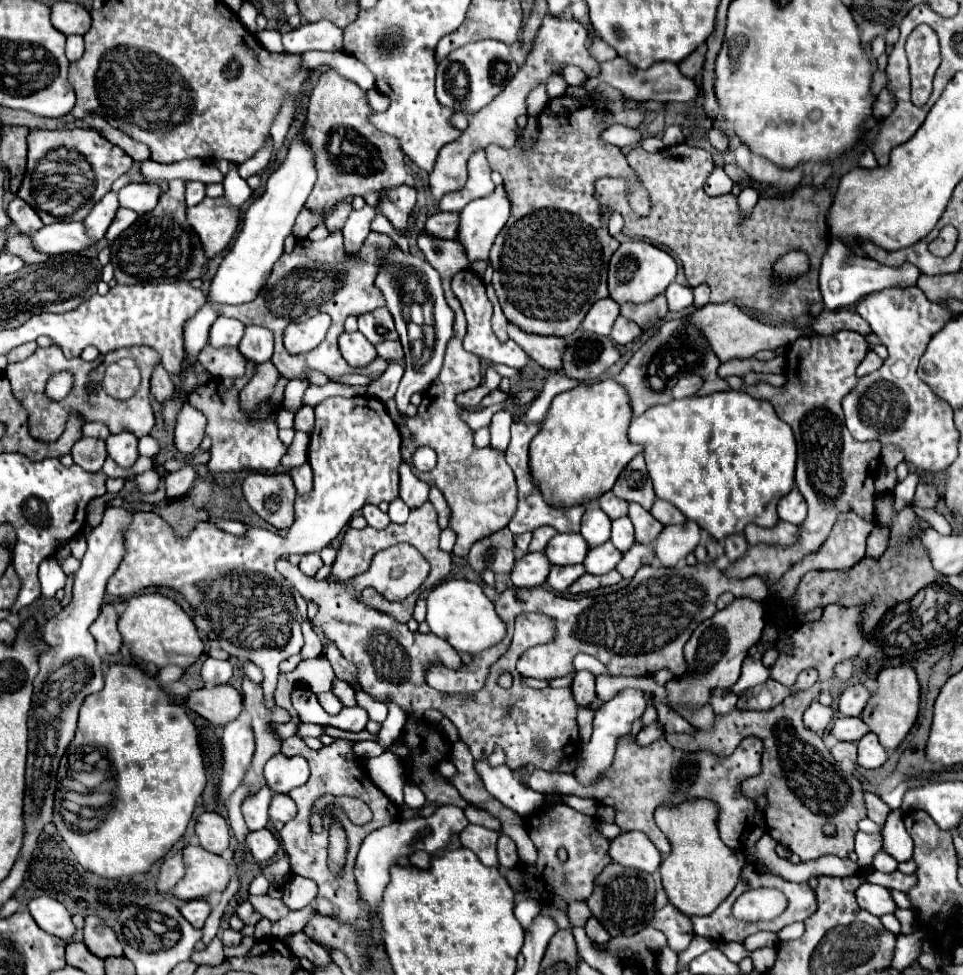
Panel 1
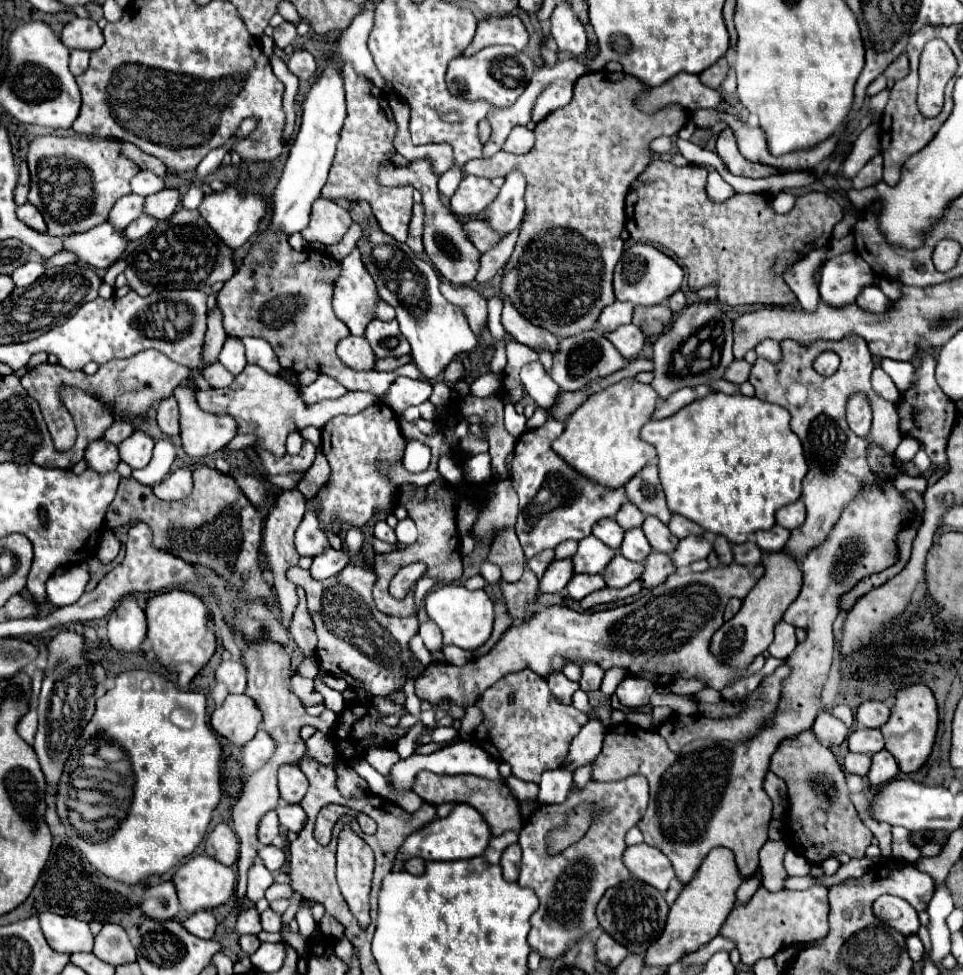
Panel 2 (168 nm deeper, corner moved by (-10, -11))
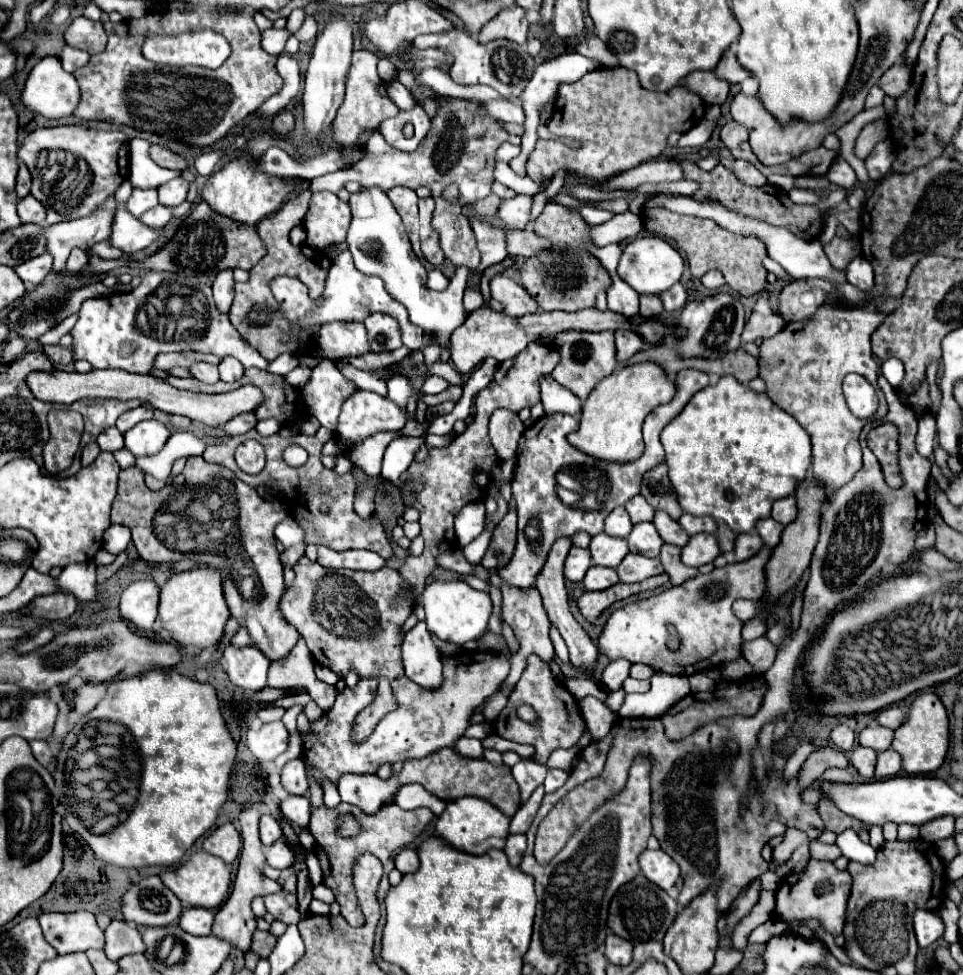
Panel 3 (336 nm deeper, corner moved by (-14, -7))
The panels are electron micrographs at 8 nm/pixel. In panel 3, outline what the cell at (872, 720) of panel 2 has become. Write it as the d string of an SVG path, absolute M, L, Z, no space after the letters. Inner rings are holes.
M890 705L890 707L886 707L886 709L882 709L880 713L878 713L878 723L882 725L882 727L888 727L888 729L894 729L894 727L900 727L902 723L904 723L904 719L906 719L906 713L898 707L898 705Z

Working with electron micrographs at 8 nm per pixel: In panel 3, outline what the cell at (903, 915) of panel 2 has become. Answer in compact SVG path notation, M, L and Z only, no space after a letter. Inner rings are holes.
M918 909L914 913L914 931L918 937L918 945L930 947L932 943L936 943L942 937L944 923L936 913L926 911L926 909Z

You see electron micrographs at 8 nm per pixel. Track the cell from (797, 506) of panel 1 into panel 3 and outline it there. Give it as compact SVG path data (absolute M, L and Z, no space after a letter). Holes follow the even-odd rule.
M790 495L790 497L784 497L784 499L778 499L772 507L772 513L770 513L772 519L776 519L778 523L782 525L788 525L792 523L796 517L798 517L798 507L796 507L796 497Z

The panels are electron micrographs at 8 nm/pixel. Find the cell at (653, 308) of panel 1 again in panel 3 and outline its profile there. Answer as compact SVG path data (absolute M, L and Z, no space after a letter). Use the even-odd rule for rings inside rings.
M642 295L640 297L640 317L642 319L656 319L664 311L660 297L656 295Z

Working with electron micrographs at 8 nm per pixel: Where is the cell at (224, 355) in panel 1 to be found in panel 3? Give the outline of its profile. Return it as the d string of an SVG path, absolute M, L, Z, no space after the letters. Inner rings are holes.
M194 363L192 367L188 367L190 375L202 383L216 383L218 377L218 367L210 365L210 363Z

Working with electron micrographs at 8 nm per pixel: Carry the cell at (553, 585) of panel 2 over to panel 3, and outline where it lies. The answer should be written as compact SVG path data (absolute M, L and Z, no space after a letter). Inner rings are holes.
M572 547L570 553L568 553L568 559L566 559L566 567L564 567L566 579L582 581L590 565L592 565L592 557L588 555L588 549Z

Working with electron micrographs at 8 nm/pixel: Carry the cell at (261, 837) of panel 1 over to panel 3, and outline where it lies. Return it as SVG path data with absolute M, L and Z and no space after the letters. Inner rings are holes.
M278 839L274 845L266 849L266 861L274 869L288 869L294 863L294 853L282 839Z

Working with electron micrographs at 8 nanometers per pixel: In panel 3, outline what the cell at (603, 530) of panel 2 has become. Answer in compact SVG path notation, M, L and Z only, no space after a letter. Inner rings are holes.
M616 507L612 515L606 519L606 533L612 537L626 537L632 531L632 523L628 517L628 511L624 507Z

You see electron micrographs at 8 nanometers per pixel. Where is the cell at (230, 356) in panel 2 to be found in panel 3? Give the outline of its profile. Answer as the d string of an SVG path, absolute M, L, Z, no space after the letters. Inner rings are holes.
M224 357L222 363L218 365L218 371L220 371L220 381L238 381L242 375L244 375L244 367L238 359L232 359L232 357Z

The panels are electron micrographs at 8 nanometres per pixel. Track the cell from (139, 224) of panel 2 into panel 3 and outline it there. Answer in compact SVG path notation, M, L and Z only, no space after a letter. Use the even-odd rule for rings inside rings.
M158 205L158 207L152 207L150 211L146 211L140 221L148 227L164 227L168 221L172 219L172 209L170 207L164 207L164 205Z

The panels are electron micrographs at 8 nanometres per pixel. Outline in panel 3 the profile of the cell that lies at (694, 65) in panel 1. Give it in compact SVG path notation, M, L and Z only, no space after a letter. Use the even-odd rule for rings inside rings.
M730 49L724 51L724 55L722 55L718 67L714 69L714 73L716 73L718 77L726 79L728 83L742 83L746 77L750 77L750 71L746 71L746 69L738 63L734 51L730 51Z

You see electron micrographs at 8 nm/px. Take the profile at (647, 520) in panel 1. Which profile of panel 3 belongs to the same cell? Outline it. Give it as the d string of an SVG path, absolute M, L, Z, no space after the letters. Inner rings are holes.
M656 511L654 525L662 537L664 543L672 543L676 547L684 547L688 543L688 533L680 527L678 521L674 521L666 511Z

